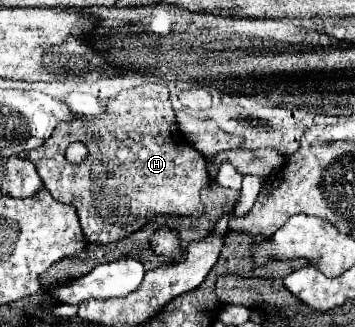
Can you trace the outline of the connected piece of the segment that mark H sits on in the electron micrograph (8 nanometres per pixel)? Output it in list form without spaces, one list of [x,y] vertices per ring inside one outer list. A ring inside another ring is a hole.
[[[148,75],[138,87],[120,91],[116,97],[106,99],[104,105],[108,111],[100,119],[88,117],[88,121],[78,119],[74,123],[58,123],[56,129],[62,129],[62,133],[54,131],[42,147],[28,151],[28,159],[36,165],[44,187],[54,195],[54,199],[60,201],[60,197],[72,197],[74,207],[78,207],[78,217],[86,239],[90,243],[114,243],[162,215],[202,215],[204,207],[200,203],[200,189],[210,181],[206,159],[188,141],[182,141],[184,135],[178,129],[164,77]],[[72,141],[82,141],[90,149],[90,157],[80,165],[74,165],[64,157],[64,151]]]

